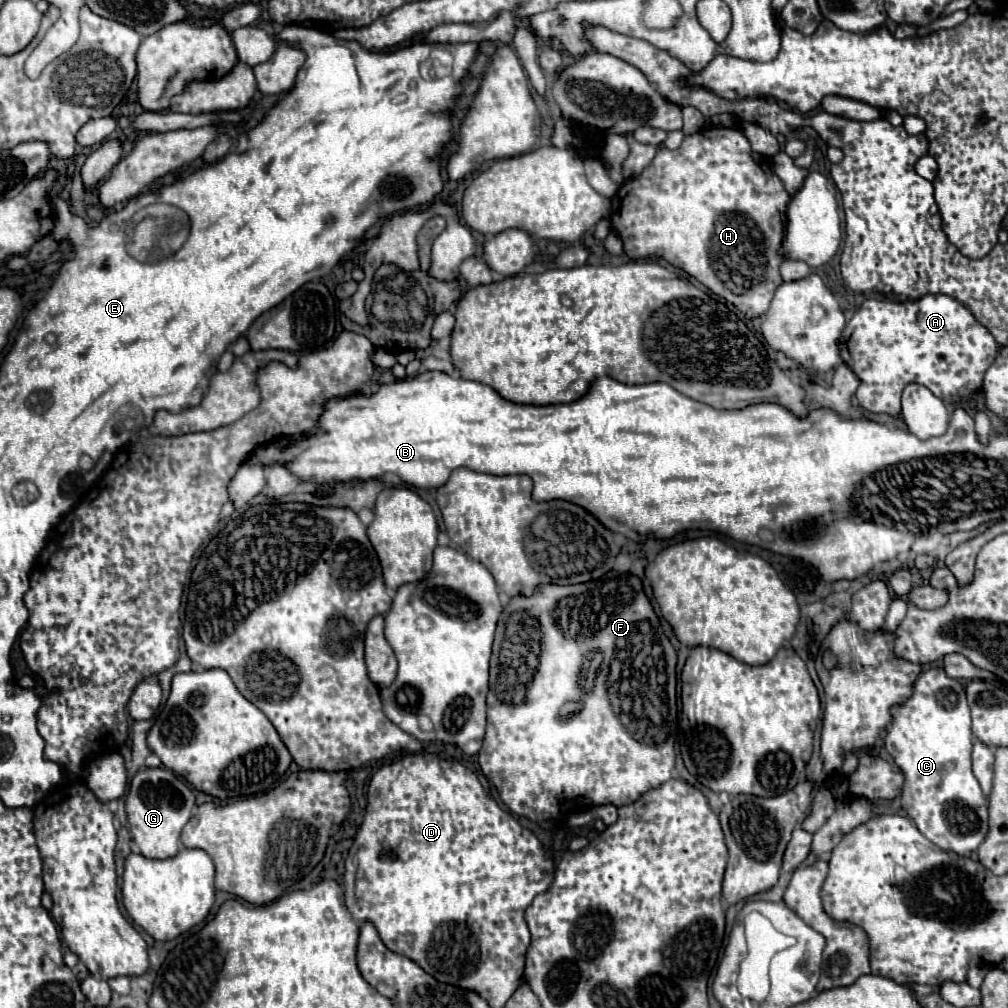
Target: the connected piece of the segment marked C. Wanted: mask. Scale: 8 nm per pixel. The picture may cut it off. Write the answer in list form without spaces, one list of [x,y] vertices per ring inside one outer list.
[[[942,667],[926,669],[916,679],[910,699],[900,707],[892,707],[892,715],[894,721],[886,735],[886,749],[904,773],[902,809],[914,819],[920,833],[940,849],[966,857],[976,853],[988,835],[988,799],[972,773],[970,709],[966,703],[964,687],[956,679],[950,679]]]

